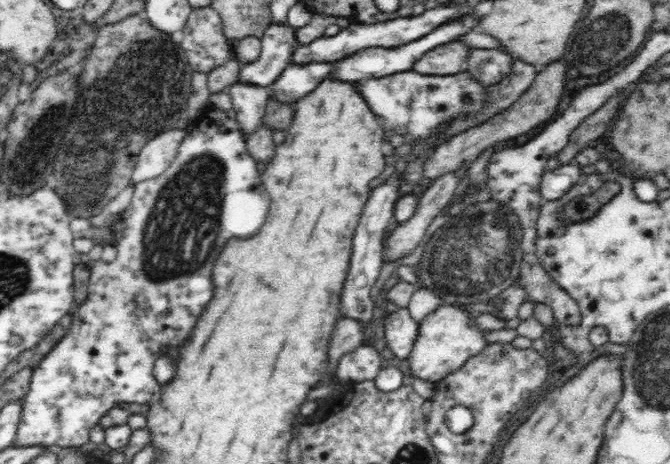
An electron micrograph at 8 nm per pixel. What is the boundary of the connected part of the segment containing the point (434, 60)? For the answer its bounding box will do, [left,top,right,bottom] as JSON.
[412,42,469,76]

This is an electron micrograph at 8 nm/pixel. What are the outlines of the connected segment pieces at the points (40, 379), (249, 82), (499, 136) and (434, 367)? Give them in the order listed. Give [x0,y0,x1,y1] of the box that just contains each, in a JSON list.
[[10,104,268,447],[236,22,300,90],[424,62,566,184],[406,305,486,384]]

